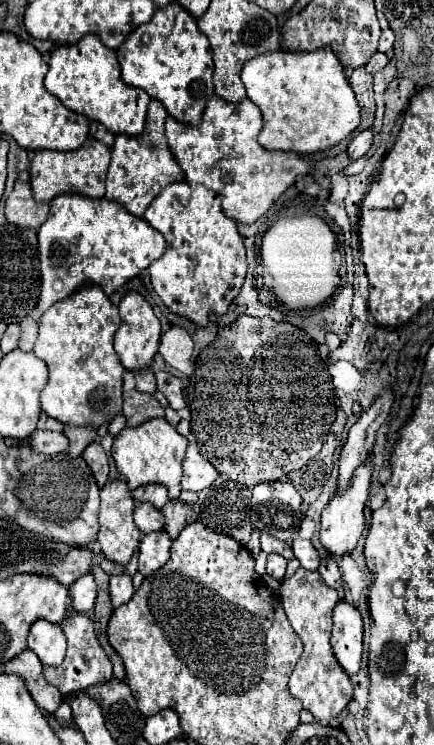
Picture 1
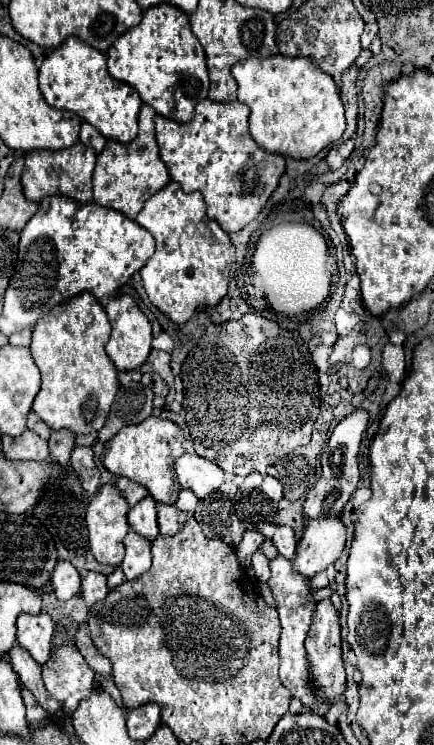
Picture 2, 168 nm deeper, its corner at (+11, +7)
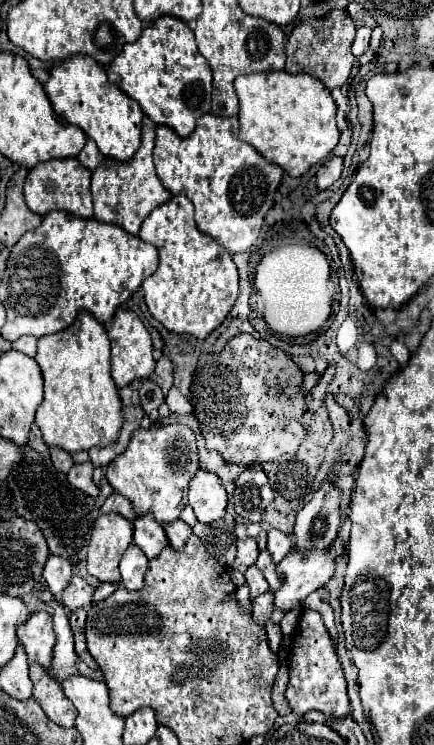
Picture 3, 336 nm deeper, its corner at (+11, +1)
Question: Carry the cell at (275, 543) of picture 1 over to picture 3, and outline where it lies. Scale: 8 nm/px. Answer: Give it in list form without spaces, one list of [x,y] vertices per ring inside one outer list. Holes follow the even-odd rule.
[[[246,538],[246,540],[238,540],[236,546],[238,546],[238,554],[236,554],[232,568],[244,574],[248,566],[252,566],[258,558],[258,542],[256,538]]]

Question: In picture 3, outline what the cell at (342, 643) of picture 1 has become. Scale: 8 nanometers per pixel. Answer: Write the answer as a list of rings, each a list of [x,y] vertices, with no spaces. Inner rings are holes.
[[[304,610],[296,632],[292,634],[294,656],[290,658],[290,680],[286,690],[286,700],[296,714],[306,714],[308,710],[320,710],[330,718],[342,718],[350,712],[350,702],[346,694],[344,670],[338,662],[332,638],[322,622],[322,616],[314,610]]]

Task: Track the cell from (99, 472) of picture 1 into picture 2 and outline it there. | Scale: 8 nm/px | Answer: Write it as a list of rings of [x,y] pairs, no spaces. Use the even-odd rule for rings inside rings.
[[[78,446],[74,448],[72,452],[72,458],[70,458],[70,466],[72,470],[76,472],[82,488],[92,496],[96,494],[98,486],[100,486],[100,472],[94,464],[94,458],[92,458],[92,448],[90,446]]]

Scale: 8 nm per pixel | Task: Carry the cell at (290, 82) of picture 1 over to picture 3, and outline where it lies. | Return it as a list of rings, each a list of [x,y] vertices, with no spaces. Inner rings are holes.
[[[256,72],[236,76],[234,88],[240,100],[240,138],[252,144],[268,162],[278,164],[290,176],[302,176],[310,166],[326,158],[340,140],[336,126],[336,102],[330,90],[310,74]]]

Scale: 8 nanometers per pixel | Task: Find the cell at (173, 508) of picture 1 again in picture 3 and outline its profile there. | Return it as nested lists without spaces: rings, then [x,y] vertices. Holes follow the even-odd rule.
[[[176,520],[176,522],[164,524],[164,532],[166,532],[166,536],[168,536],[170,546],[176,548],[176,550],[182,550],[184,544],[186,544],[186,540],[188,540],[190,534],[192,534],[192,526],[188,526],[188,524],[182,522],[182,520]]]

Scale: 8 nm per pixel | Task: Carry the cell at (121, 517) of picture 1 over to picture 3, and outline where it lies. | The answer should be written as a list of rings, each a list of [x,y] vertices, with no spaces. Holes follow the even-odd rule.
[[[100,514],[88,544],[88,572],[100,582],[120,582],[118,562],[132,544],[132,522],[120,514]]]

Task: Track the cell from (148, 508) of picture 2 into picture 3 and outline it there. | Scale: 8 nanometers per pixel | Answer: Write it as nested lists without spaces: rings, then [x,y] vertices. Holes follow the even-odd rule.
[[[142,514],[134,518],[134,544],[140,546],[140,550],[148,558],[158,556],[160,550],[168,546],[164,528],[152,518],[152,514]]]

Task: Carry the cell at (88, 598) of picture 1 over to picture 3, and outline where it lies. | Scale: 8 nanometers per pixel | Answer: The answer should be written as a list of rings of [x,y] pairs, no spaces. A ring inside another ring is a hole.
[[[50,554],[48,562],[44,566],[44,580],[48,584],[48,590],[52,592],[52,596],[60,596],[64,586],[68,586],[68,578],[72,578],[72,564],[60,556]]]

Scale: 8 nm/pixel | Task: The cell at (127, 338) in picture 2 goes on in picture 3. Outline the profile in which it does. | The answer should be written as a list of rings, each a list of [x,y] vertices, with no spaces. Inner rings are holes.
[[[116,310],[114,318],[108,322],[108,336],[112,340],[112,378],[118,388],[128,386],[132,380],[148,378],[154,372],[154,358],[152,358],[152,340],[148,330],[144,328],[142,320],[132,310]]]

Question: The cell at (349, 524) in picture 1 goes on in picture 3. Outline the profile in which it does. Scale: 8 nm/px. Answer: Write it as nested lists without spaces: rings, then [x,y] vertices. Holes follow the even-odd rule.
[[[290,550],[276,566],[282,588],[274,594],[274,606],[292,610],[314,590],[322,588],[334,574],[336,554],[332,550]]]

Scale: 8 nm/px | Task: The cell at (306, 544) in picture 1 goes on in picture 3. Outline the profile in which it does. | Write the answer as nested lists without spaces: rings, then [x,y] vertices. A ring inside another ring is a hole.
[[[268,530],[268,552],[272,560],[278,564],[292,550],[292,540],[280,530]]]

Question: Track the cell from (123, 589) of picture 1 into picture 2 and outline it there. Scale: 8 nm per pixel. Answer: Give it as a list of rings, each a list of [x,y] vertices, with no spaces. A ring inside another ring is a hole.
[[[88,572],[82,578],[82,590],[80,590],[80,598],[86,602],[86,606],[92,606],[98,600],[104,600],[108,594],[108,586],[106,586],[106,576],[100,572]]]

